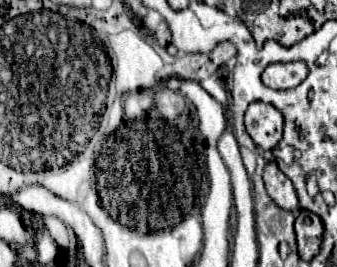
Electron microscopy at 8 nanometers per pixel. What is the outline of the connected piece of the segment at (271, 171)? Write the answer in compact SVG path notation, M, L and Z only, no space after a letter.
M270 160L264 168L264 184L266 190L270 194L270 198L284 210L298 210L298 196L296 190L290 182L290 178L278 168L278 164L274 160Z

